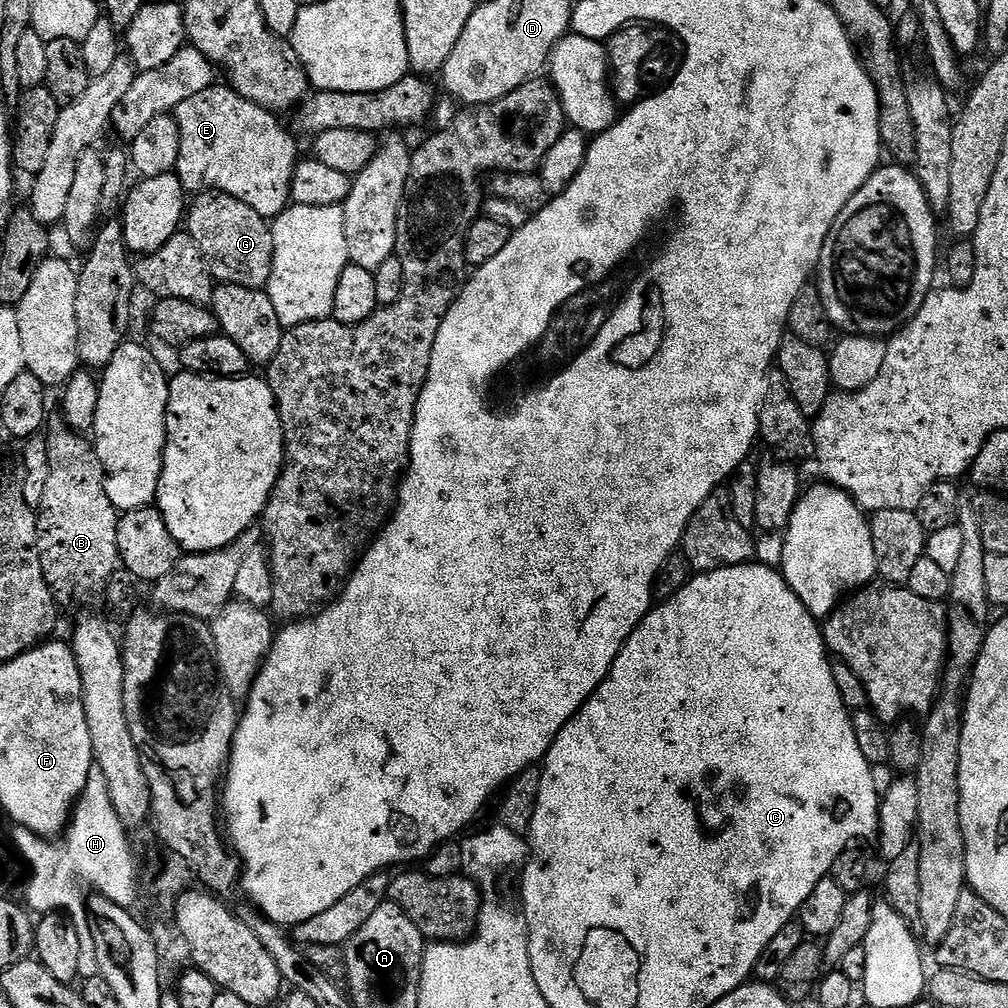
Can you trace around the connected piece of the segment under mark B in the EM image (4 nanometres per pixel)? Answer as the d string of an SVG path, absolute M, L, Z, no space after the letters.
M57 418L56 421L51 421L53 432L47 433L46 439L48 442L48 457L52 463L50 470L50 478L46 478L46 490L42 493L42 502L38 509L36 518L36 529L38 530L38 550L42 558L42 570L46 574L46 582L52 587L52 591L56 594L57 605L64 606L71 600L77 600L78 603L84 604L87 600L92 600L96 596L96 592L103 593L108 587L108 579L114 575L118 570L120 564L120 555L118 554L118 522L120 516L118 510L110 502L110 494L106 494L106 486L104 485L104 467L98 458L93 441L85 438L79 432L73 432L71 428L67 427L63 419Z

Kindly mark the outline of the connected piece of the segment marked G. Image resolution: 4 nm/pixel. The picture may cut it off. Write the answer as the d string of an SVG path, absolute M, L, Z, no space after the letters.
M202 192L191 201L186 212L186 231L198 242L198 250L202 250L202 258L213 281L247 288L267 289L270 274L274 266L274 238L269 221L258 210L250 210L246 202L238 202L225 192Z

